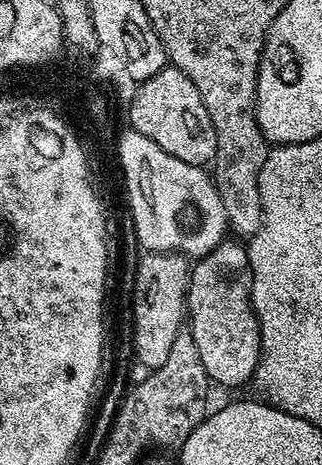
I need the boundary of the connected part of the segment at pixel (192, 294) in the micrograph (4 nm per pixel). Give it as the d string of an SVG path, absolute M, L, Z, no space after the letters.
M224 238L208 255L201 257L189 269L189 287L185 297L185 307L188 309L188 330L196 342L200 362L204 362L204 370L215 385L223 384L226 388L238 388L241 384L249 385L254 375L254 368L258 365L260 330L250 301L251 290L250 253L247 245L237 239Z

